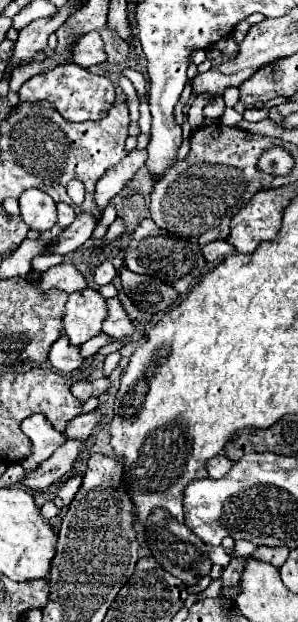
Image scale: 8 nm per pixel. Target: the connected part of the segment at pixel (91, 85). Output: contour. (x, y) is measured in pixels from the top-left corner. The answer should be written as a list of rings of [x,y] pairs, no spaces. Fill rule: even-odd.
[[[72,62],[60,64],[48,72],[42,72],[38,76],[32,76],[24,82],[24,86],[18,92],[20,100],[26,102],[38,102],[38,100],[50,100],[56,110],[70,122],[84,122],[84,120],[98,120],[104,118],[108,108],[114,102],[114,84],[98,74],[88,72],[86,68],[80,68]]]

